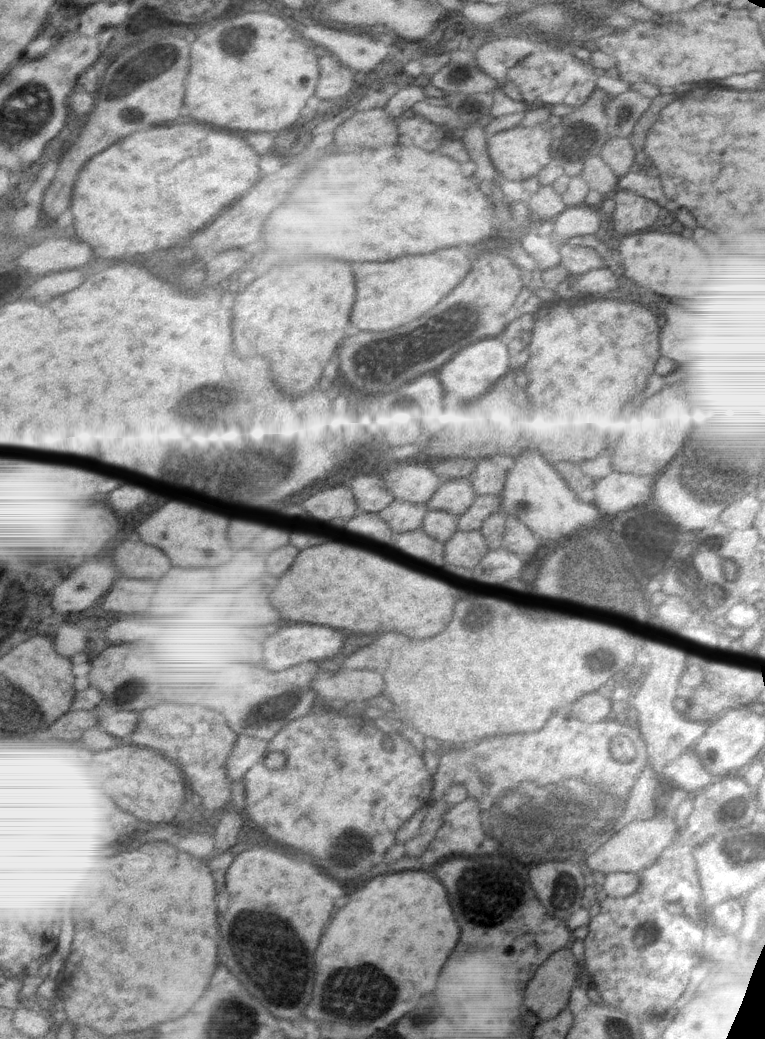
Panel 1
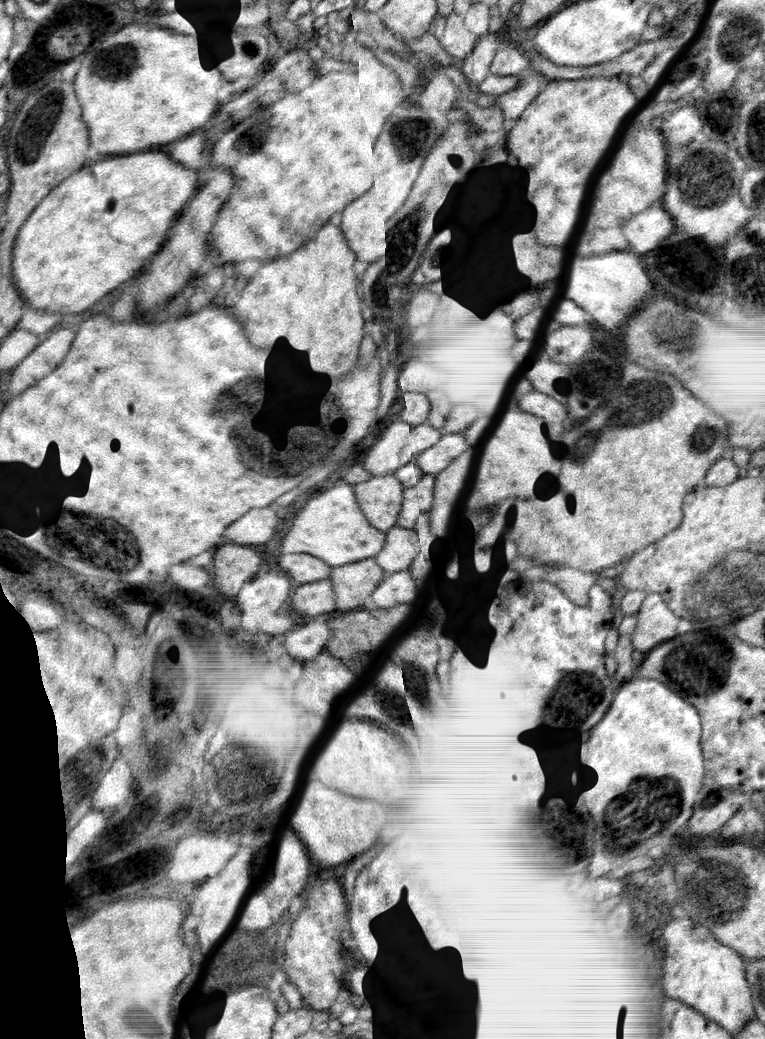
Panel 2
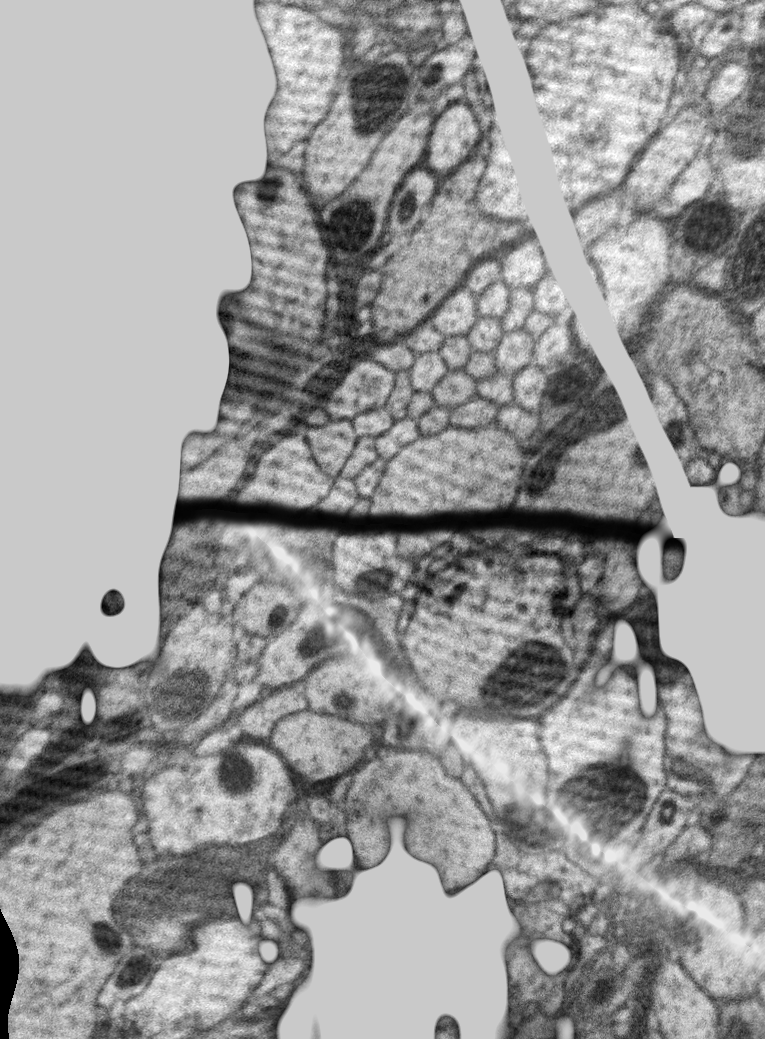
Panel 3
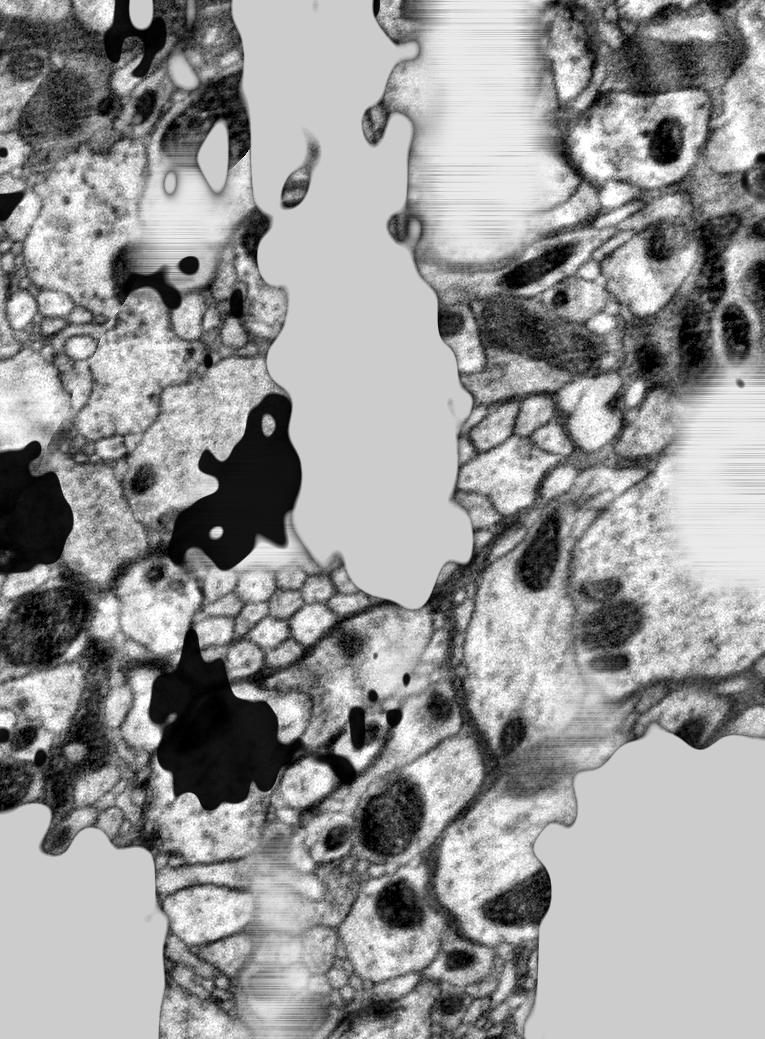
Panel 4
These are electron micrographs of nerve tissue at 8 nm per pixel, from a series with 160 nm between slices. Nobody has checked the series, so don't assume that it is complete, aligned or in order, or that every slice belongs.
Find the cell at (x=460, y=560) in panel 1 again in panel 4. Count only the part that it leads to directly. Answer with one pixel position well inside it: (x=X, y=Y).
(x=257, y=585)

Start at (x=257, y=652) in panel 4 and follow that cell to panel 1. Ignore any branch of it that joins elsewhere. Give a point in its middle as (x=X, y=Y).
(x=487, y=478)

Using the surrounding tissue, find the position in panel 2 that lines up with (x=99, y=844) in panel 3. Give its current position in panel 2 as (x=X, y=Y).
(x=144, y=949)

